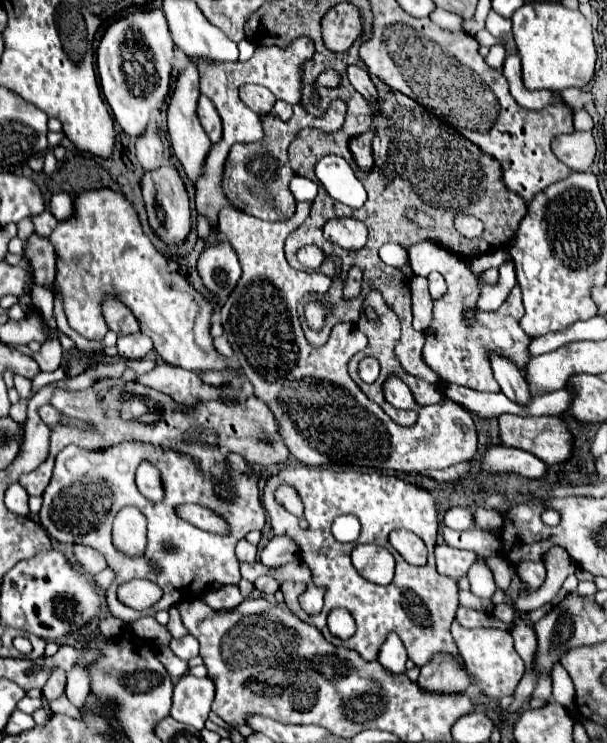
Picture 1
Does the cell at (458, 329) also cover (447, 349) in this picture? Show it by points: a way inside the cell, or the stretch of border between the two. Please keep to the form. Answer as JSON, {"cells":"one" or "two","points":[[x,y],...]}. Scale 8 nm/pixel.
{"cells":"one","points":[[451,339]]}

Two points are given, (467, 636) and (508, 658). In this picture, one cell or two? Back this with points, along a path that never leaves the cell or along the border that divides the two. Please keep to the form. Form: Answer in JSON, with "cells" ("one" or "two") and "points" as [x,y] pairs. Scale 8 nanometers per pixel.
{"cells":"one","points":[[477,643]]}

